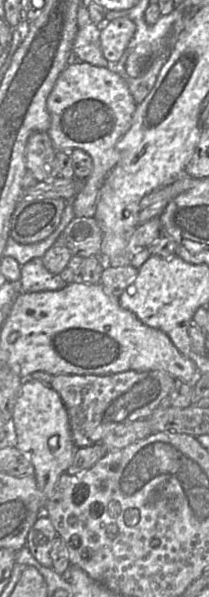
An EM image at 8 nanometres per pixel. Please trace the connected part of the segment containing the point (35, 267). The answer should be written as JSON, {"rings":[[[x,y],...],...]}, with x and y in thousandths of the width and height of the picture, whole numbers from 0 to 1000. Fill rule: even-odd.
{"rings":[[[163,432],[100,446],[96,472],[100,487],[139,491],[282,486],[325,477],[215,449],[201,432]]]}

